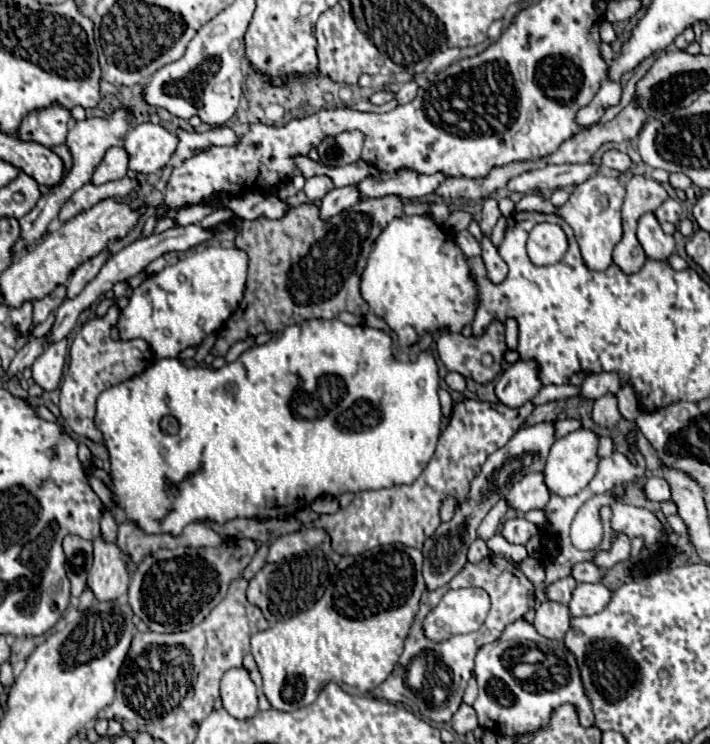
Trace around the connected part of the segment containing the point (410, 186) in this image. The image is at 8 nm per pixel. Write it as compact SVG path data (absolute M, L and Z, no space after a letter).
M400 169L396 173L380 173L376 177L366 177L356 187L362 197L380 199L386 195L398 195L408 201L416 201L424 195L430 195L440 181L446 177L436 173L432 177L416 177L416 173L408 173L408 169Z

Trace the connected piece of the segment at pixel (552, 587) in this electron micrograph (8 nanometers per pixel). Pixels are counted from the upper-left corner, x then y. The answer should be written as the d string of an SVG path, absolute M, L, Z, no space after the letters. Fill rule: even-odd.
M564 577L564 579L560 579L560 581L550 583L550 585L544 589L544 593L546 593L546 599L558 601L558 603L564 603L564 605L566 605L566 603L570 601L570 595L572 595L574 587L576 587L574 577Z

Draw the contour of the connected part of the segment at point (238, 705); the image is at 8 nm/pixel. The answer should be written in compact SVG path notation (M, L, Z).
M230 669L220 683L220 695L224 709L244 721L258 713L258 691L246 669Z

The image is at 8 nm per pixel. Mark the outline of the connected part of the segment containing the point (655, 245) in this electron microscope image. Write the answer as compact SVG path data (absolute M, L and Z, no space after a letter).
M646 213L638 221L638 241L642 243L646 255L656 261L666 261L676 251L676 241L672 235L666 235L656 221L654 213Z

